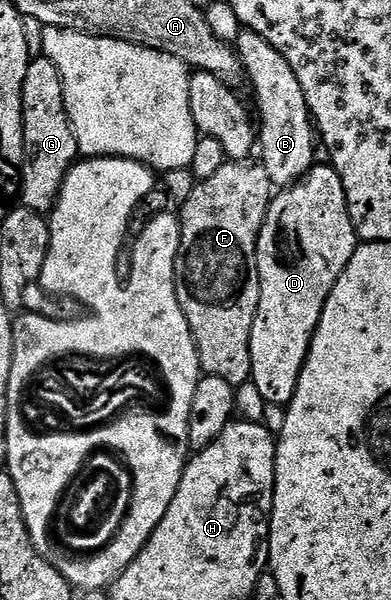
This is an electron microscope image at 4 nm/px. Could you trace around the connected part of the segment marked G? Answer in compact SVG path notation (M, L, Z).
M36 57L29 62L26 69L26 81L22 81L22 109L24 110L24 170L20 173L19 202L26 209L41 213L51 212L56 206L62 185L76 162L80 150L78 141L74 137L74 129L66 113L66 101L62 89L62 77L54 65L54 61L43 57Z

